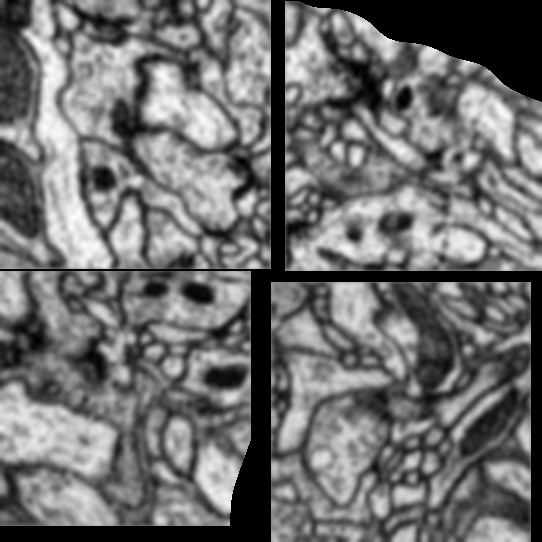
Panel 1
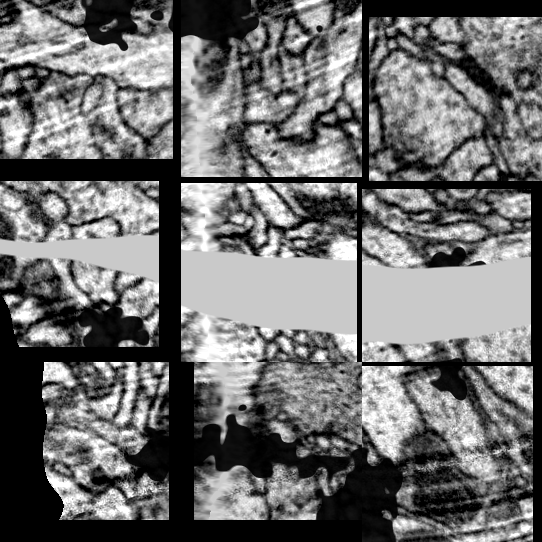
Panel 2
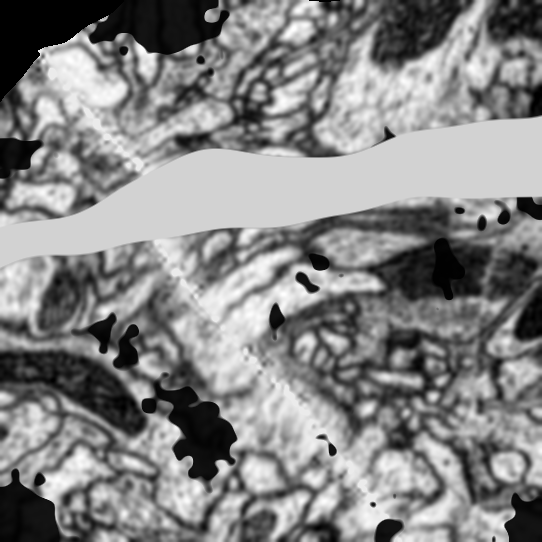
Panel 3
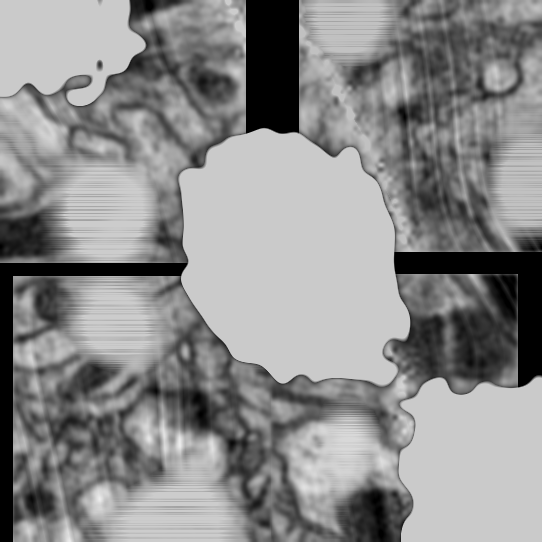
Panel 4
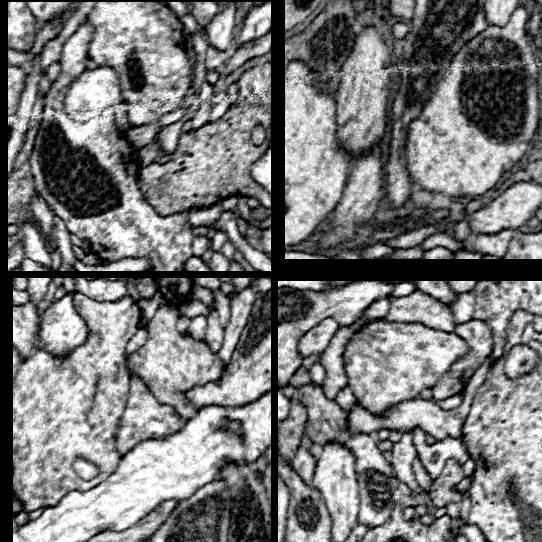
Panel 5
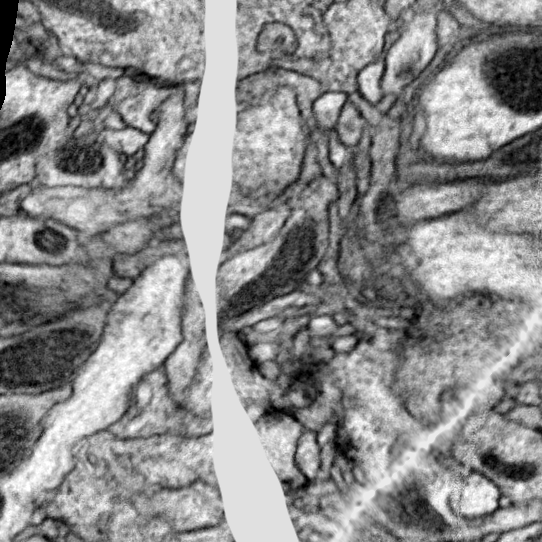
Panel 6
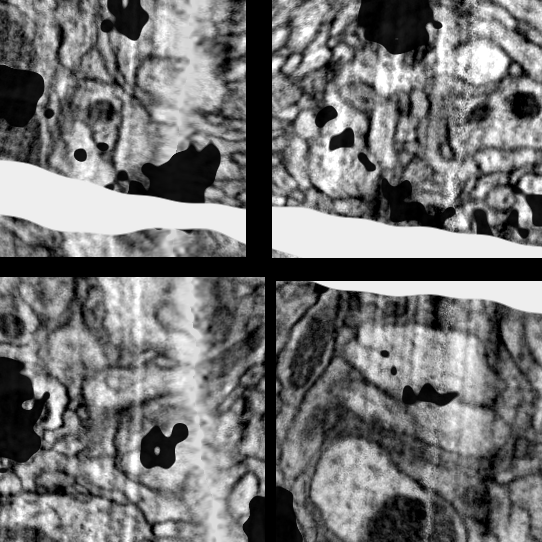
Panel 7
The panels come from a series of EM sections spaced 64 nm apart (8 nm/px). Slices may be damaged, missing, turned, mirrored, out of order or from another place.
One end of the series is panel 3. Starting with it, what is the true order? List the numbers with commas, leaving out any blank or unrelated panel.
3, 4, 2, 5, 6, 1, 7

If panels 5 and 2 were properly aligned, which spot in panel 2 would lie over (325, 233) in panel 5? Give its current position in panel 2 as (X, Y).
(372, 249)

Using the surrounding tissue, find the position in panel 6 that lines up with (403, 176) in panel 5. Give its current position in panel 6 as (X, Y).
(432, 166)

